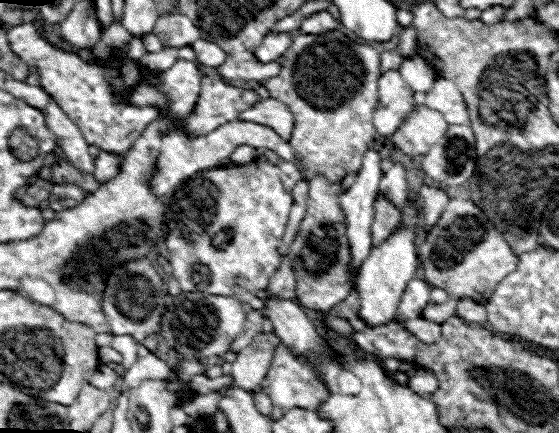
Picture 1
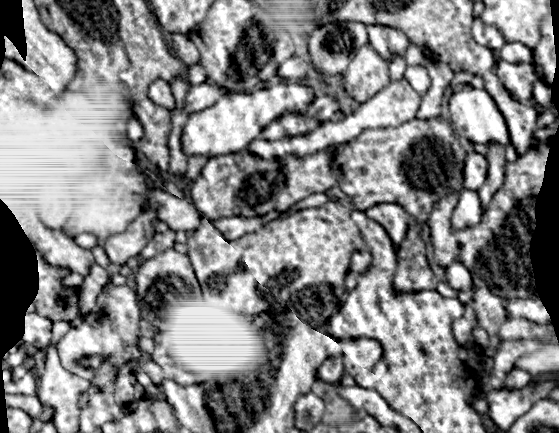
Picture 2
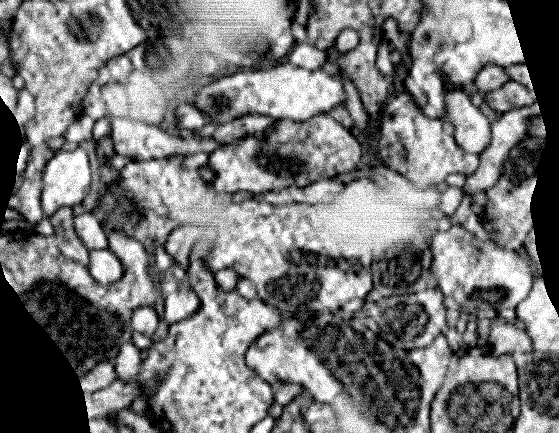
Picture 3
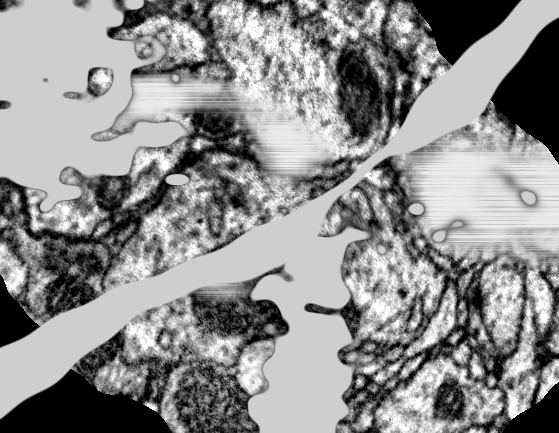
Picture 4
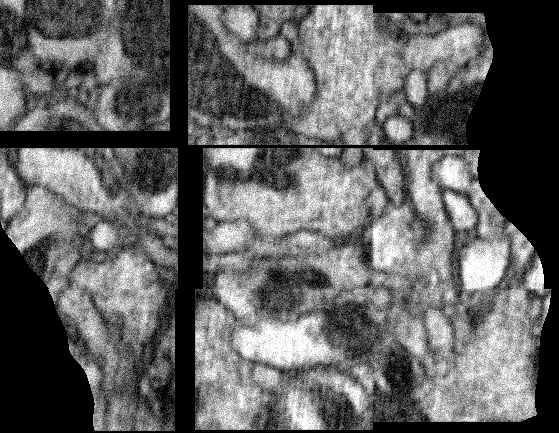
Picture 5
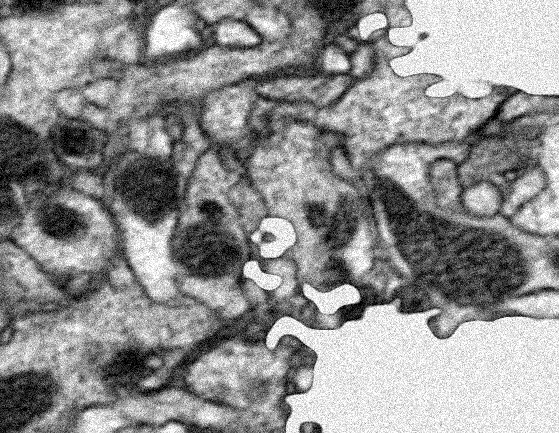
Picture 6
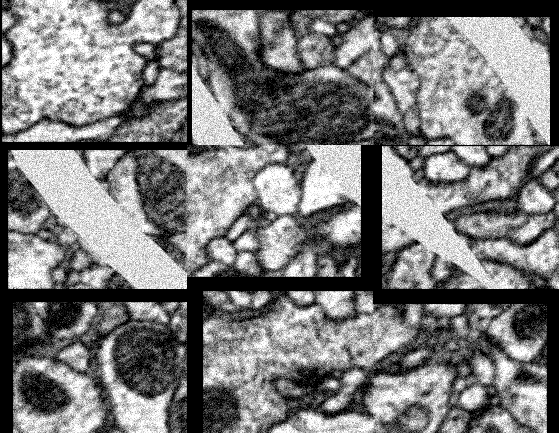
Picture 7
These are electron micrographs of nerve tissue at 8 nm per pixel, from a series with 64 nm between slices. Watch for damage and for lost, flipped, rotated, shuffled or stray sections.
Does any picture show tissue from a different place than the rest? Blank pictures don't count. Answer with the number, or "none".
4

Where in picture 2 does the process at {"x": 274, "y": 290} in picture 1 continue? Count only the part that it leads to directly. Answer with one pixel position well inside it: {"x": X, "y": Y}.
{"x": 232, "y": 227}

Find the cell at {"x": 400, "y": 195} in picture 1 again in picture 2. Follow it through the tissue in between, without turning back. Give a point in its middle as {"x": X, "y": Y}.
{"x": 320, "y": 108}

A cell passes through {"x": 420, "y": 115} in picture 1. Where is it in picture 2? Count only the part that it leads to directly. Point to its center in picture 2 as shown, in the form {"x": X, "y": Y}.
{"x": 366, "y": 73}

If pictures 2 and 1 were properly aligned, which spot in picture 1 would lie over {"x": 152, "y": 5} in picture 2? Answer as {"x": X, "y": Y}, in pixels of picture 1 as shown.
{"x": 517, "y": 332}

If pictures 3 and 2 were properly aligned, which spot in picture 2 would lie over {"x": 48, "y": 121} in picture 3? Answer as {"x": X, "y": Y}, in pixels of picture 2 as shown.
{"x": 467, "y": 51}

